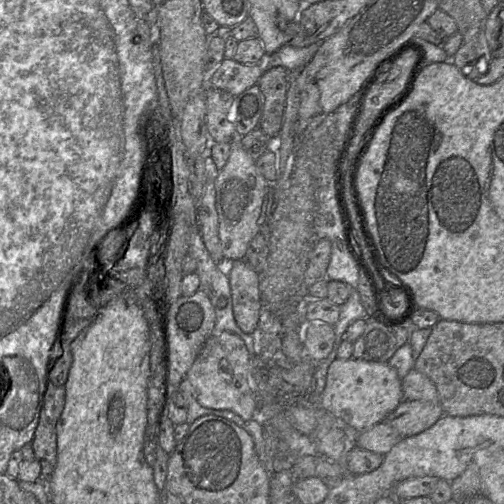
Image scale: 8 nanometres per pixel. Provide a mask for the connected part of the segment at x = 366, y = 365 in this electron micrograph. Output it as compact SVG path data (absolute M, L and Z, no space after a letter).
M336 358L329 366L319 406L358 432L386 420L403 401L402 380L389 363Z

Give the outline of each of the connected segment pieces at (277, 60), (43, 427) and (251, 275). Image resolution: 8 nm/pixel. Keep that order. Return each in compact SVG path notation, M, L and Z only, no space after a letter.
M286 44L273 54L265 54L261 61L255 64L259 65L264 72L274 67L298 72L313 58L319 46L320 44L312 44L306 47L296 47Z
M42 410L40 412L39 421L34 432L33 439L31 441L32 449L35 455L36 460L39 460L41 471L38 477L39 482L45 487L45 493L47 494L48 501L48 482L53 473L56 459L57 459L57 444L56 444L56 430L55 424L52 424L48 417L45 415L45 412Z
M245 260L230 262L225 268L229 277L235 321L243 332L252 334L259 325L262 312L260 275Z

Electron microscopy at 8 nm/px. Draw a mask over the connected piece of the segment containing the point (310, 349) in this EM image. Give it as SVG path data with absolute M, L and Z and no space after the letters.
M305 320L300 325L298 334L308 358L315 363L328 357L336 340L334 325L322 320Z

